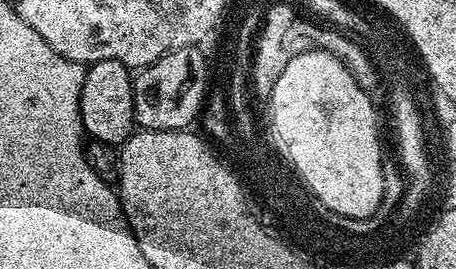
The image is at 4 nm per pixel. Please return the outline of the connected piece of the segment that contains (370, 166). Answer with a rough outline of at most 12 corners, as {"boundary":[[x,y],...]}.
{"boundary":[[336,56],[270,85],[282,153],[351,219],[374,214],[377,107]]}

